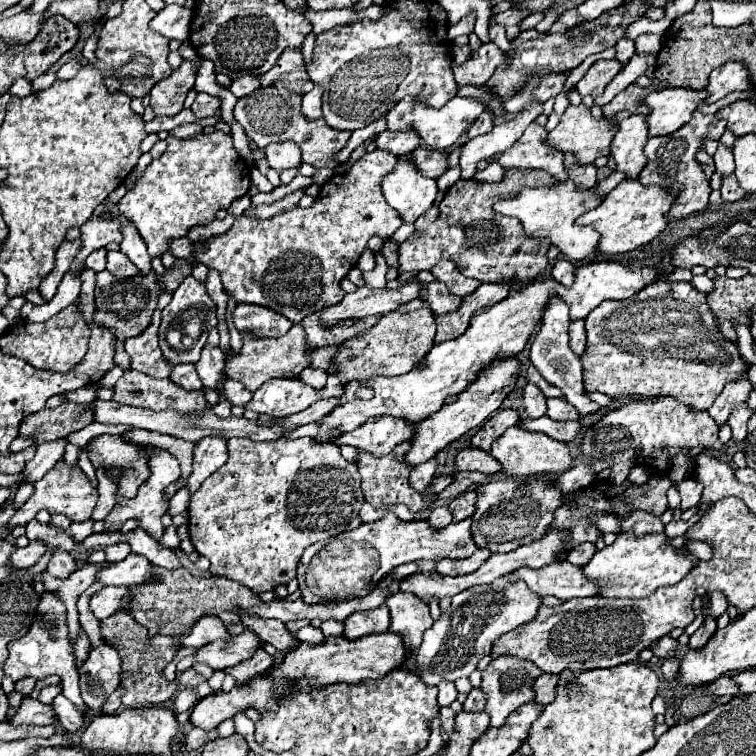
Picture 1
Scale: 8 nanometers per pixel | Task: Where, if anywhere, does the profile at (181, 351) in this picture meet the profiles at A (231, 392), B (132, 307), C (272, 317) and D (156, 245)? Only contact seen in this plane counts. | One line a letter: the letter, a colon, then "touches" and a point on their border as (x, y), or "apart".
A: apart
B: touches (181, 283)
C: apart
D: apart

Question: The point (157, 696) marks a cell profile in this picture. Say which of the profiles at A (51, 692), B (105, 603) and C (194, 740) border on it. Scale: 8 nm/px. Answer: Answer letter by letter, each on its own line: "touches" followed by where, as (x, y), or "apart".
A: apart
B: touches (113, 613)
C: apart

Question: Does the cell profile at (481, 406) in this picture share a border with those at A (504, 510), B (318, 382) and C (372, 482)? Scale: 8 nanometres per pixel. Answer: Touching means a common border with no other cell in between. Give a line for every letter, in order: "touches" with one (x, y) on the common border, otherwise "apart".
A: apart
B: apart
C: touches (405, 454)

